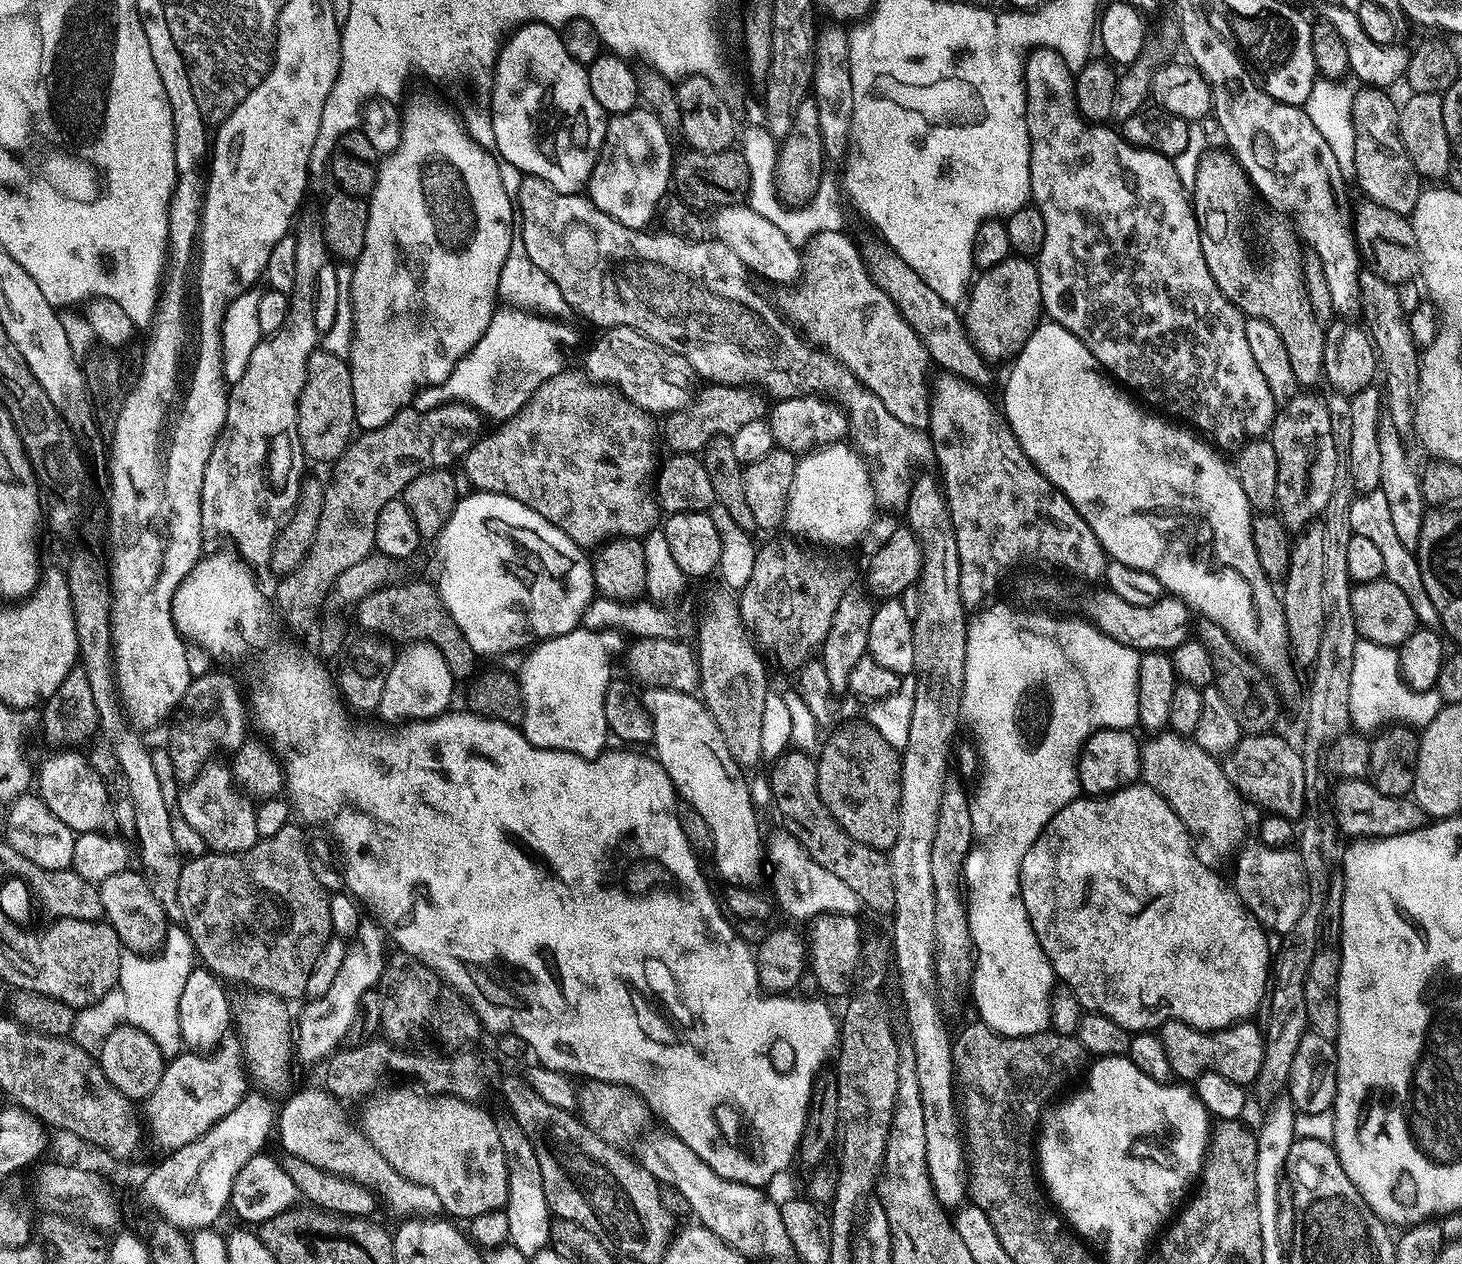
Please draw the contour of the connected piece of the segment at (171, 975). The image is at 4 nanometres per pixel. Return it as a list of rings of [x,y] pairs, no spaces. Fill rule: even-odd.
[[[180,926],[167,929],[158,953],[141,954],[126,950],[120,955],[117,987],[124,1000],[123,1017],[128,1024],[149,1034],[167,1059],[179,1055],[184,1046],[181,1027],[178,1026],[179,999],[195,964],[192,940]]]

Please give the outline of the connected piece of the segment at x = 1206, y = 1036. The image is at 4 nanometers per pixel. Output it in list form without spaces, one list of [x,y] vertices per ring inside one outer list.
[[[1168,1020],[1165,1024],[1160,1025],[1158,1035],[1162,1047],[1166,1050],[1166,1058],[1170,1058],[1172,1075],[1181,1081],[1194,1082],[1202,1074],[1213,1072],[1222,1074],[1222,1078],[1230,1078],[1230,1082],[1235,1084],[1252,1086],[1255,1085],[1258,1078],[1258,1070],[1262,1070],[1264,1033],[1259,1023],[1241,1022],[1232,1025],[1231,1028],[1217,1028],[1214,1032],[1206,1032],[1203,1028],[1191,1028],[1189,1024],[1181,1020]]]

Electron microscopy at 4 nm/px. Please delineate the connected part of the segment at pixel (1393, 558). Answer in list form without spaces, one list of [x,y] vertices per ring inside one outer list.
[[[1379,487],[1361,491],[1352,501],[1350,526],[1353,536],[1370,538],[1370,542],[1374,542],[1374,546],[1378,546],[1378,551],[1382,553],[1383,579],[1394,582],[1398,586],[1398,590],[1402,590],[1402,594],[1406,594],[1406,598],[1410,598],[1416,611],[1417,621],[1424,626],[1435,625],[1437,619],[1434,602],[1430,602],[1430,598],[1426,594],[1426,586],[1420,577],[1420,562],[1416,559],[1415,553],[1406,546],[1402,546],[1402,542],[1399,541],[1398,533],[1394,531],[1394,525],[1390,519],[1390,506],[1386,502],[1386,494],[1382,494]]]

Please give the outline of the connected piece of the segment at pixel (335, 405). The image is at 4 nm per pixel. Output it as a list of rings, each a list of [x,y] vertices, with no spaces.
[[[317,350],[310,354],[306,382],[298,402],[298,434],[309,461],[337,461],[354,434],[352,369],[341,357]]]

